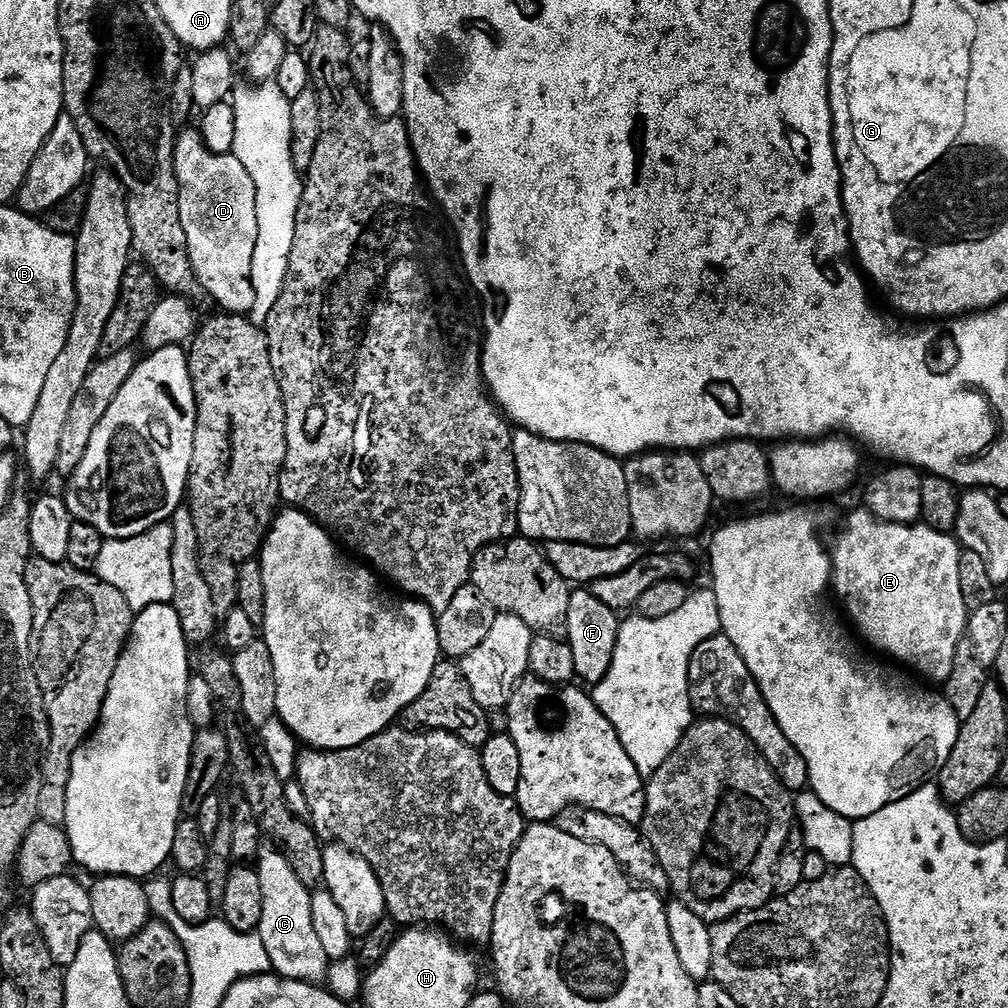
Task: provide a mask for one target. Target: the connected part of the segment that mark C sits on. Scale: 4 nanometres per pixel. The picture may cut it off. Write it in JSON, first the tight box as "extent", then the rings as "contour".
{"extent":[258,846,330,985],"contour":[[[268,846],[261,851],[258,871],[262,882],[262,922],[258,934],[262,938],[262,946],[266,946],[266,954],[270,954],[272,972],[286,980],[302,980],[305,984],[319,985],[327,977],[330,961],[314,930],[314,914],[310,914],[312,892],[305,884],[298,882],[298,874],[294,874],[290,862],[286,862],[286,858],[275,847]]]}

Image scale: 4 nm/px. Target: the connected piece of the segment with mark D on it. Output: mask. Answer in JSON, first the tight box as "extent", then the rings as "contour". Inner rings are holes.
{"extent":[174,126,258,314],"contour":[[[188,126],[176,137],[174,150],[174,170],[180,183],[180,217],[188,239],[188,256],[196,267],[205,293],[213,296],[228,314],[251,313],[256,295],[252,281],[254,266],[254,246],[258,246],[258,210],[254,178],[246,174],[246,166],[231,154],[212,153],[195,127]]]}

